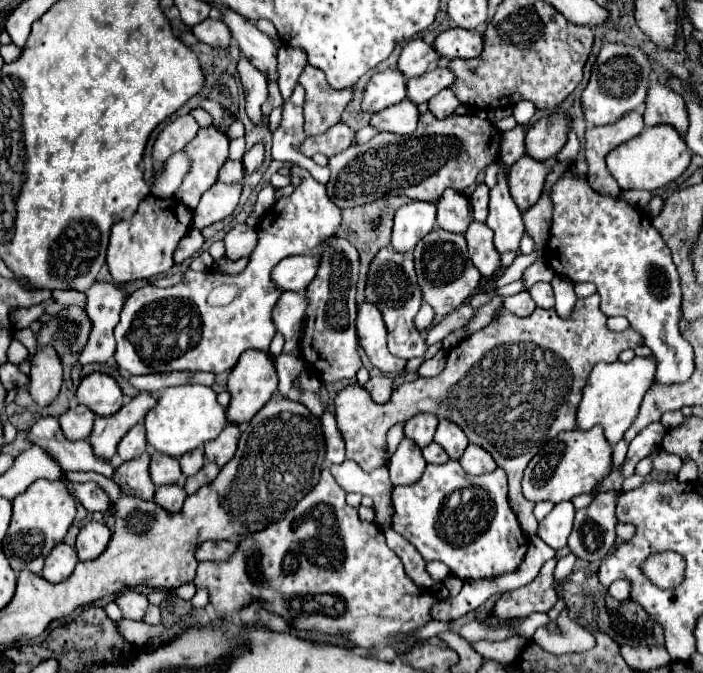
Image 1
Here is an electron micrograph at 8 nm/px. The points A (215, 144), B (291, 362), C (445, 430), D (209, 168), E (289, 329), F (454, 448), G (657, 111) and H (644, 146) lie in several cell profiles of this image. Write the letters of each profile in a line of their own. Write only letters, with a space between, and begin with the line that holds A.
A D
B
C F
E
G
H

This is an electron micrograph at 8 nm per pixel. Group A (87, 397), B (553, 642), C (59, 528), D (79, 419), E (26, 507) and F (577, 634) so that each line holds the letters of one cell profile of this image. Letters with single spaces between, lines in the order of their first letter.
A
B F
C E
D

